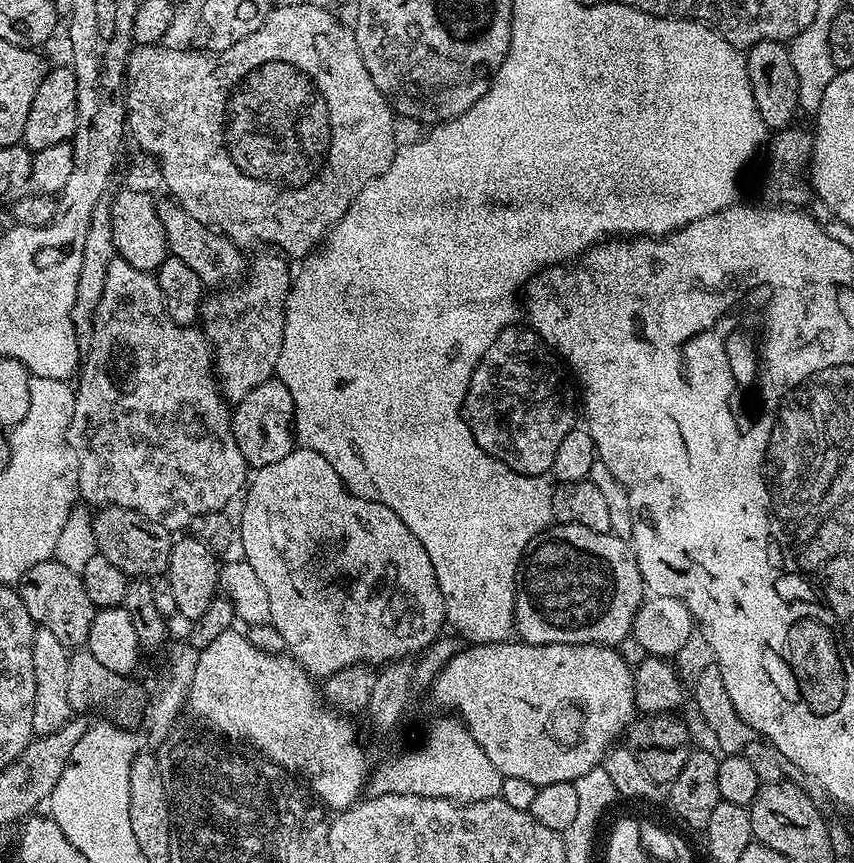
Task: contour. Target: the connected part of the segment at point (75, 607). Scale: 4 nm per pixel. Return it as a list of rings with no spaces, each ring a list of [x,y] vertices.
[[[55,558],[38,562],[38,566],[30,566],[30,570],[26,570],[20,579],[18,591],[32,621],[41,628],[51,630],[62,646],[80,650],[87,645],[90,626],[98,609],[90,602],[86,586],[82,586],[80,573],[67,569]]]

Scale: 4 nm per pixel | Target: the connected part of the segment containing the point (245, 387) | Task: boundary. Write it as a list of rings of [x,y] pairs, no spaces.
[[[272,250],[251,257],[246,275],[239,284],[227,290],[205,295],[200,304],[199,327],[212,345],[214,375],[220,385],[220,395],[229,402],[246,398],[254,386],[273,379],[278,354],[282,354],[284,333],[284,303],[292,286],[293,273],[288,273],[289,261]]]

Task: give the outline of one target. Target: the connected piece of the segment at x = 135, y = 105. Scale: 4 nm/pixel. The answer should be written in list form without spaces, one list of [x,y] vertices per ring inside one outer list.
[[[279,5],[278,10],[273,10],[266,22],[262,22],[262,26],[254,30],[254,34],[242,38],[242,42],[234,42],[234,46],[221,52],[191,52],[188,48],[167,48],[167,43],[161,42],[133,47],[128,55],[128,65],[124,71],[124,106],[126,128],[131,139],[132,136],[136,139],[135,147],[147,150],[151,156],[162,158],[160,165],[164,188],[172,191],[171,199],[180,204],[186,214],[215,228],[220,235],[227,236],[237,246],[256,244],[261,240],[264,246],[279,250],[285,257],[307,257],[327,236],[329,228],[340,221],[356,195],[370,181],[382,175],[386,166],[390,166],[396,153],[397,117],[387,98],[380,93],[378,86],[374,86],[374,78],[370,78],[366,62],[362,62],[362,54],[358,54],[355,31],[349,25],[347,28],[334,13],[328,11],[327,7],[319,8],[314,5]]]

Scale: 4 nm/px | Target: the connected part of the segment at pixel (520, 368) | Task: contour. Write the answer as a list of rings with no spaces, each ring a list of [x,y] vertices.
[[[509,326],[500,331],[490,350],[482,354],[464,395],[462,415],[470,434],[474,434],[474,442],[478,442],[478,446],[482,446],[486,454],[498,458],[518,474],[542,476],[551,473],[554,454],[562,438],[566,438],[571,428],[577,427],[578,412],[577,409],[576,412],[572,409],[572,396],[564,381],[565,369],[554,355],[553,349],[544,343],[544,339],[532,327],[516,327]]]

